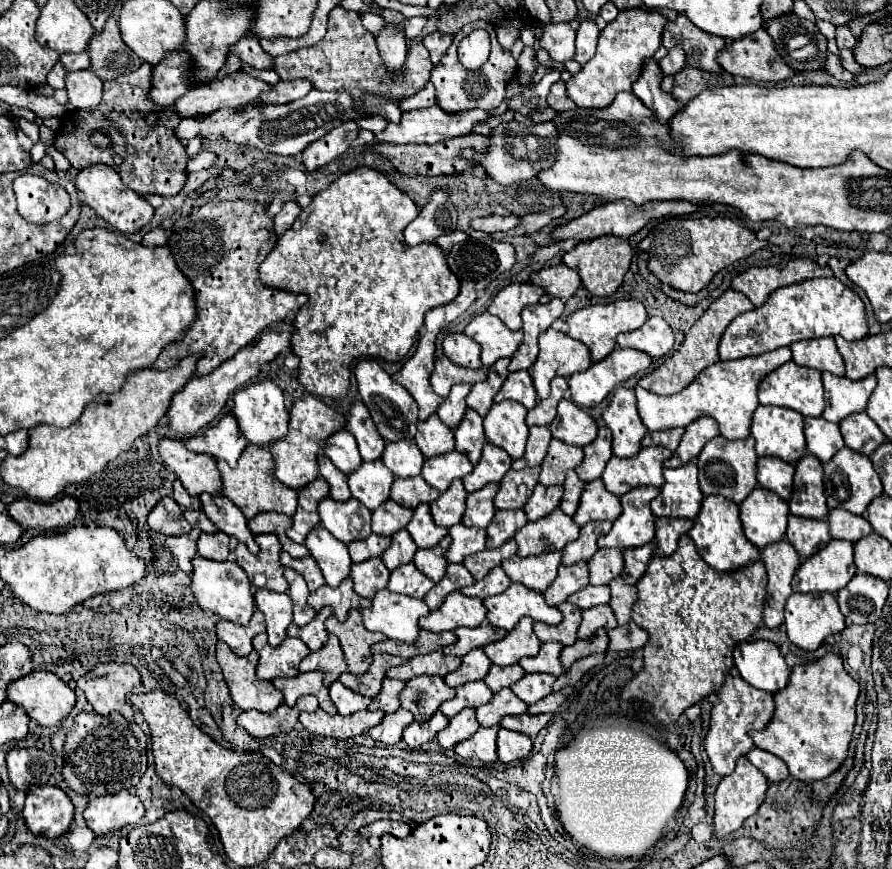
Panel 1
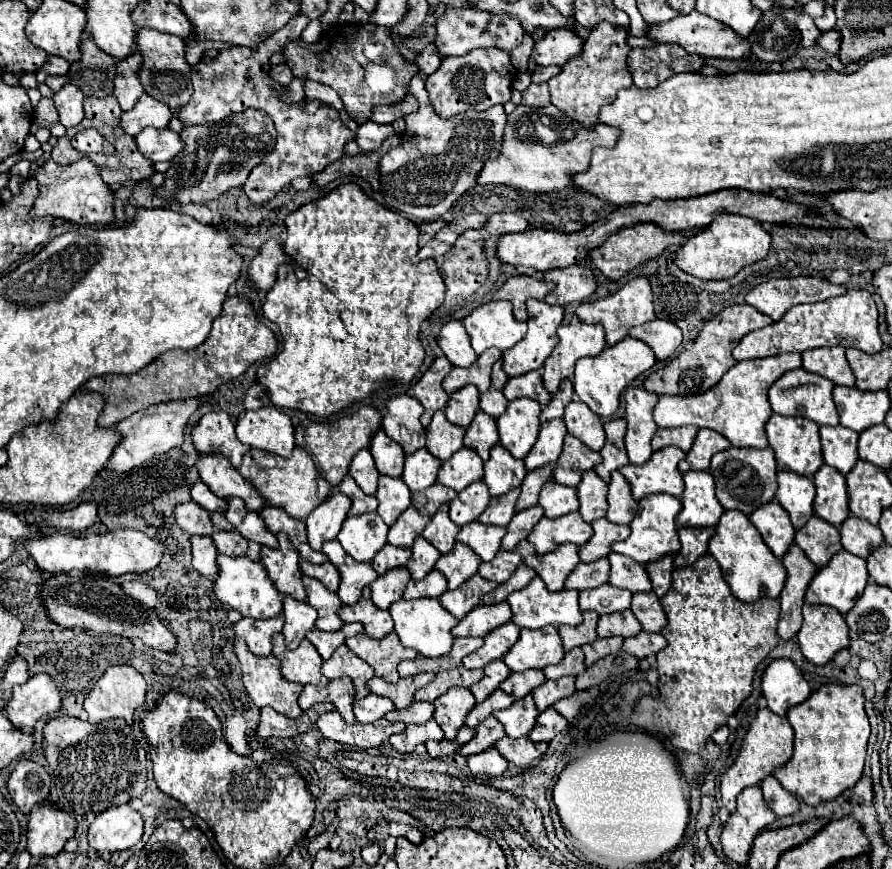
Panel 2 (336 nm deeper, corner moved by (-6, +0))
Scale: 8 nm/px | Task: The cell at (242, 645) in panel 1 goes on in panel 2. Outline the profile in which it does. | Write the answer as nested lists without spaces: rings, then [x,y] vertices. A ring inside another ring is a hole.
[[[283,613],[271,619],[253,619],[253,617],[243,617],[233,625],[235,635],[245,639],[249,649],[257,655],[271,655],[271,637],[273,633],[279,633],[283,629]]]

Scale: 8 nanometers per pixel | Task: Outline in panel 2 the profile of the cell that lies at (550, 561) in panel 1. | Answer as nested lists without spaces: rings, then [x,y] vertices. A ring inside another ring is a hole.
[[[565,543],[547,555],[531,555],[525,559],[525,563],[537,571],[537,575],[545,581],[549,591],[561,591],[565,579],[579,563],[577,551],[577,545]]]

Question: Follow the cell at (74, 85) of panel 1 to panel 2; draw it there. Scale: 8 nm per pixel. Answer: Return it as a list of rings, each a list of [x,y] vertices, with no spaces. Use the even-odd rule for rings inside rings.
[[[63,85],[59,93],[53,95],[55,107],[59,111],[59,123],[69,127],[75,127],[83,119],[83,93],[75,85]]]

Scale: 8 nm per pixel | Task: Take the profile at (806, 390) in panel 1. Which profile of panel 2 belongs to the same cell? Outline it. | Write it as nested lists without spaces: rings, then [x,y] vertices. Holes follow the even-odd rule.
[[[793,369],[773,383],[773,387],[769,389],[769,403],[771,403],[773,411],[779,415],[805,417],[819,425],[839,425],[839,415],[837,415],[833,395],[831,395],[833,387],[835,387],[835,383],[821,375],[805,373],[805,369]]]

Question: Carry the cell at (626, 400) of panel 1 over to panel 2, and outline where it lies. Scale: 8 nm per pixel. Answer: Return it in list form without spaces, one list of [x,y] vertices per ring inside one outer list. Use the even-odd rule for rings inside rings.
[[[627,387],[625,401],[627,401],[627,433],[625,433],[625,447],[631,463],[645,463],[653,455],[651,439],[657,431],[653,421],[653,407],[657,405],[659,395],[643,387]]]

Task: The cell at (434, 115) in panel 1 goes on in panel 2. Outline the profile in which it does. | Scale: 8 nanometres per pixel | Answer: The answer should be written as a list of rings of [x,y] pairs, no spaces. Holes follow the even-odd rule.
[[[367,121],[363,123],[359,129],[357,129],[357,135],[355,135],[355,141],[359,145],[361,151],[377,151],[381,147],[381,143],[393,135],[393,127],[391,125],[379,125],[379,123],[373,123],[373,121]]]

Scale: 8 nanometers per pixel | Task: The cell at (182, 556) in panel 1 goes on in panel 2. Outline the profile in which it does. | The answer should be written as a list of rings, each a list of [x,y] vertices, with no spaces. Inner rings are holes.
[[[191,537],[191,545],[193,545],[193,567],[209,577],[215,579],[219,573],[217,567],[217,549],[211,537]]]

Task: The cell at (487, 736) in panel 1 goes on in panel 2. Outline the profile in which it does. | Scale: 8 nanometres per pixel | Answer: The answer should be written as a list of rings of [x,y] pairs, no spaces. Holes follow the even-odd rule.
[[[493,747],[487,749],[485,753],[477,753],[473,757],[467,757],[467,767],[473,775],[489,775],[489,777],[497,777],[503,775],[507,769],[507,761],[501,757],[501,753]]]

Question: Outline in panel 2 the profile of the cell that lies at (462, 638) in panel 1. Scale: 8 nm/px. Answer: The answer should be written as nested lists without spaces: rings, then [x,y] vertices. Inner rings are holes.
[[[505,623],[487,633],[485,645],[479,651],[467,655],[463,659],[463,665],[467,669],[483,669],[489,661],[501,659],[507,653],[507,649],[511,649],[517,643],[517,639],[519,639],[519,627],[515,623]]]

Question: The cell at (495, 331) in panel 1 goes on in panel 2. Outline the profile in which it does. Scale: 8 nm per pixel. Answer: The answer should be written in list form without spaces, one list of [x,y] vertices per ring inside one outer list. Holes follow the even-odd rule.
[[[489,301],[471,311],[463,319],[463,325],[471,337],[471,347],[479,355],[489,347],[507,351],[523,339],[527,323],[515,321],[509,301]]]

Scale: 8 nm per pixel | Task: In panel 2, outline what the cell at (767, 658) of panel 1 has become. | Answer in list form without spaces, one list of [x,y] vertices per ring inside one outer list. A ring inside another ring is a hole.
[[[775,659],[765,671],[761,687],[767,707],[781,717],[789,707],[803,703],[811,695],[811,687],[803,673],[789,659]]]

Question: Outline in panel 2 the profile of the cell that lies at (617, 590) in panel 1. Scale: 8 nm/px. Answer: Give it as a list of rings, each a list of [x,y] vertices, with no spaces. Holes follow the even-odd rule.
[[[635,593],[631,601],[631,611],[639,619],[643,631],[649,633],[661,633],[661,629],[667,625],[667,615],[663,611],[663,605],[659,603],[655,593]]]

